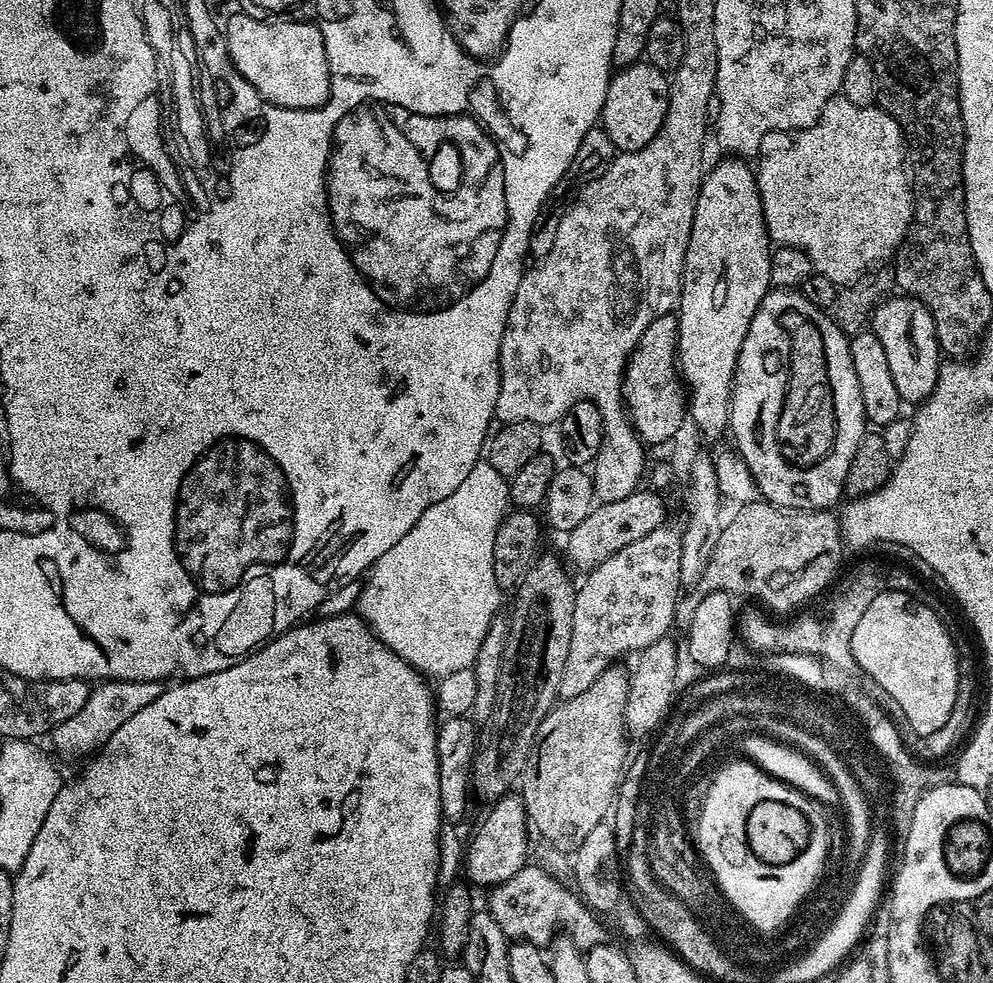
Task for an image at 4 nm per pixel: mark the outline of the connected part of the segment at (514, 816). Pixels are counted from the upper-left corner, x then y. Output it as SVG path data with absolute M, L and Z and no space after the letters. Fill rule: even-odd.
M520 795L501 796L489 808L492 809L485 814L484 821L477 826L476 833L468 844L468 857L464 860L469 878L483 890L491 890L506 882L506 878L514 878L514 874L526 866L527 860L524 859L528 856L528 832L530 833L528 812Z

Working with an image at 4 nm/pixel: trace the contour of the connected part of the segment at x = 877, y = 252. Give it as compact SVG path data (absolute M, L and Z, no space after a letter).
M837 94L822 110L818 122L814 126L802 129L801 132L771 132L762 138L758 149L758 161L760 168L756 172L756 185L762 198L762 214L766 222L768 239L773 245L782 248L797 248L805 252L810 258L813 269L819 275L830 278L838 286L847 286L853 280L859 280L873 266L883 265L895 257L904 237L908 234L908 228L912 225L912 186L910 183L910 172L906 164L906 145L904 143L904 133L901 132L898 122L879 106L863 108L854 106L854 102L845 100L843 95Z

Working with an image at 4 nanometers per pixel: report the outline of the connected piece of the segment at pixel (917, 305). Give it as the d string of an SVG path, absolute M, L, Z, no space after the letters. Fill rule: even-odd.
M889 295L887 300L872 312L870 331L882 342L886 358L890 361L890 374L894 374L894 387L905 405L919 406L930 398L938 382L942 367L940 343L934 330L934 318L930 310L913 296Z

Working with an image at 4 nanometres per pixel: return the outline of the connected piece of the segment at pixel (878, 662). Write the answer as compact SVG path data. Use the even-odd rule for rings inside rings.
M907 592L878 594L854 629L852 652L864 674L902 706L906 722L927 738L951 718L958 695L959 658L949 626L918 599Z

